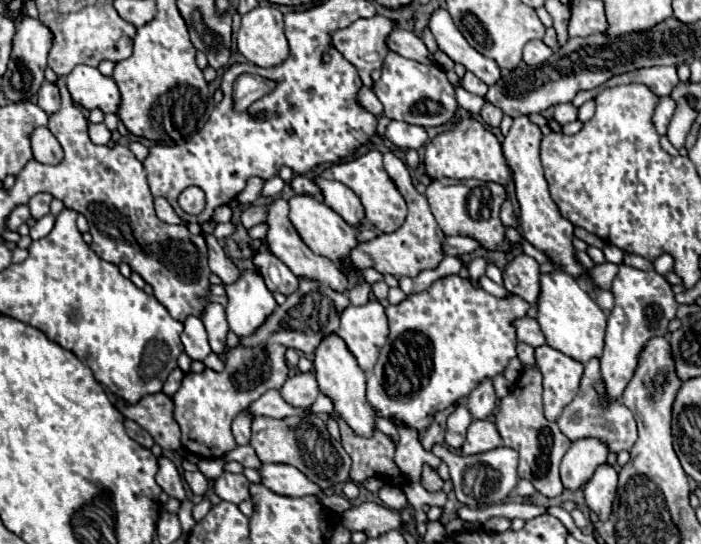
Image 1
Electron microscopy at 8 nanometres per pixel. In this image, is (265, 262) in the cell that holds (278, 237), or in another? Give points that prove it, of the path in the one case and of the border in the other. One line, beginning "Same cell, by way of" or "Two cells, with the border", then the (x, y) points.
Two cells, with the border (265, 246), (273, 255), (281, 259), (300, 280)

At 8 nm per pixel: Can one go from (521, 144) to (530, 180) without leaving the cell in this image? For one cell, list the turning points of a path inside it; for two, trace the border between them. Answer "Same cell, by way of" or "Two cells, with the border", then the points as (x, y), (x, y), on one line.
Same cell, by way of (524, 162)

